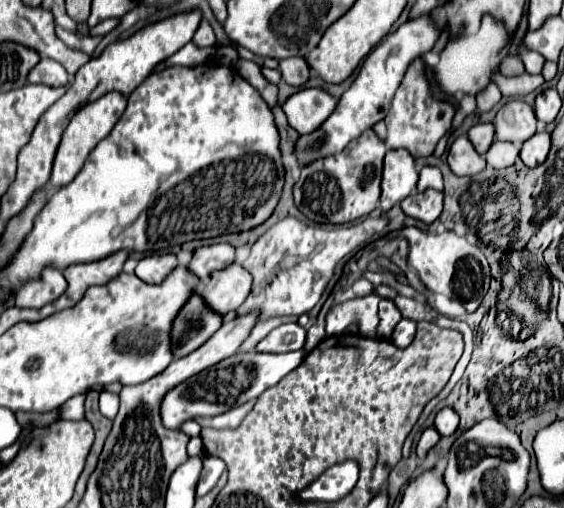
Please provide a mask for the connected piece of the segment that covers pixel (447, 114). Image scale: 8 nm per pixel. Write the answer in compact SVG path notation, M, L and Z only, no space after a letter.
M419 55L407 67L403 81L387 111L385 145L387 145L387 149L405 149L413 155L413 159L429 157L429 155L433 155L437 143L451 131L453 115L455 115L455 107L449 101L439 101L433 95L431 83L425 73L425 57Z

